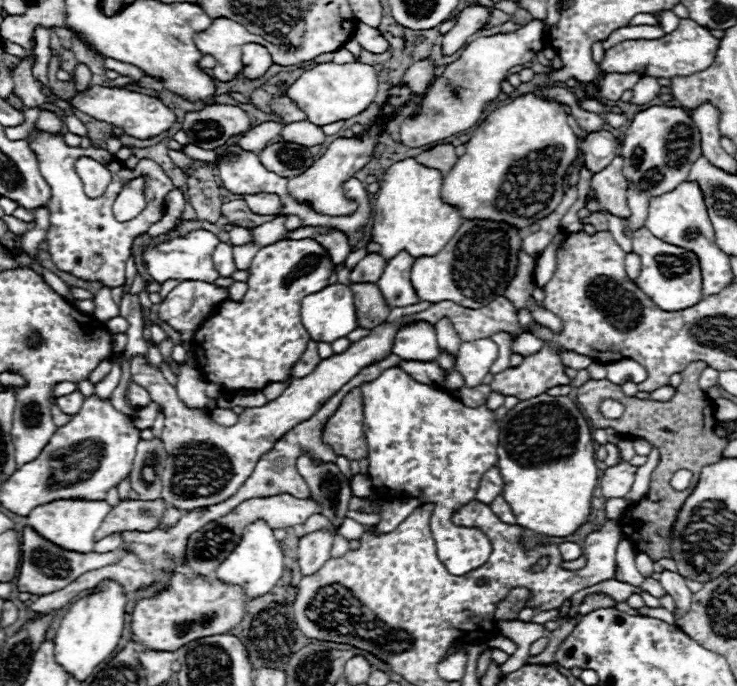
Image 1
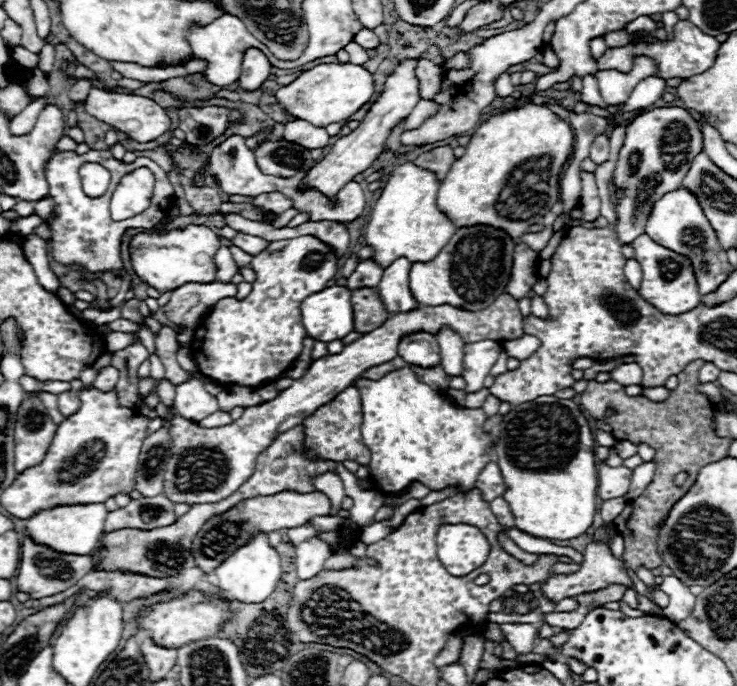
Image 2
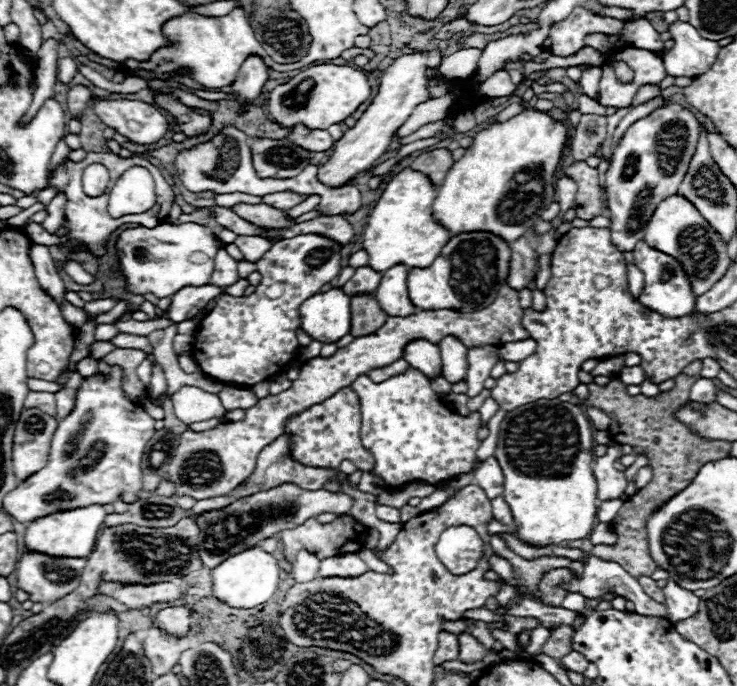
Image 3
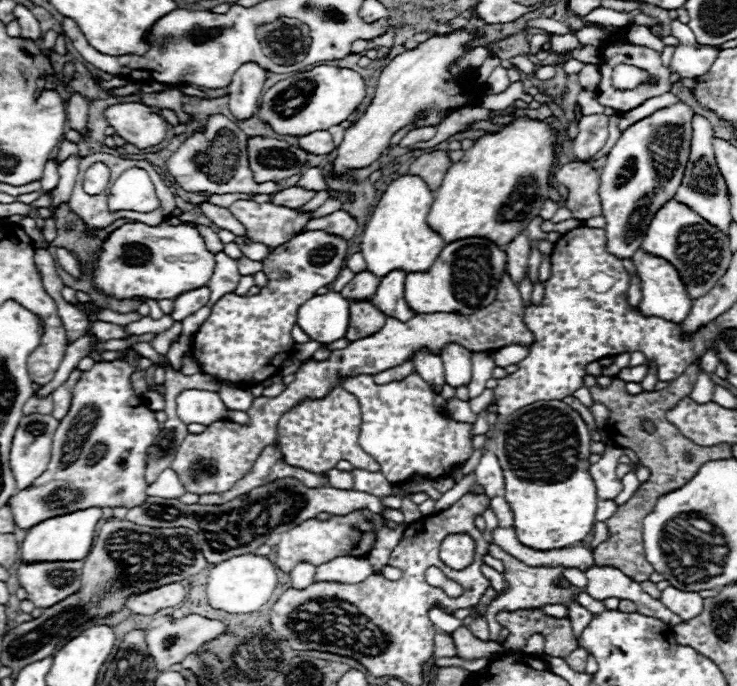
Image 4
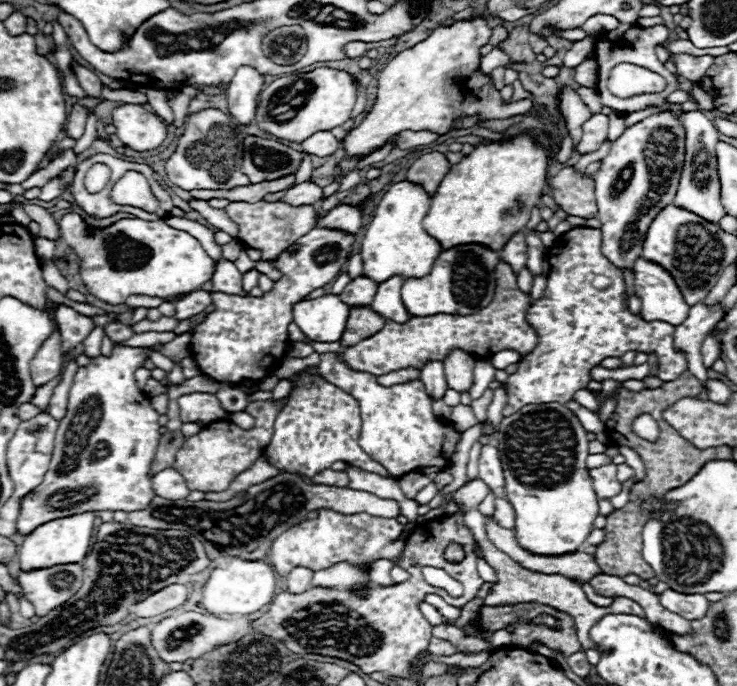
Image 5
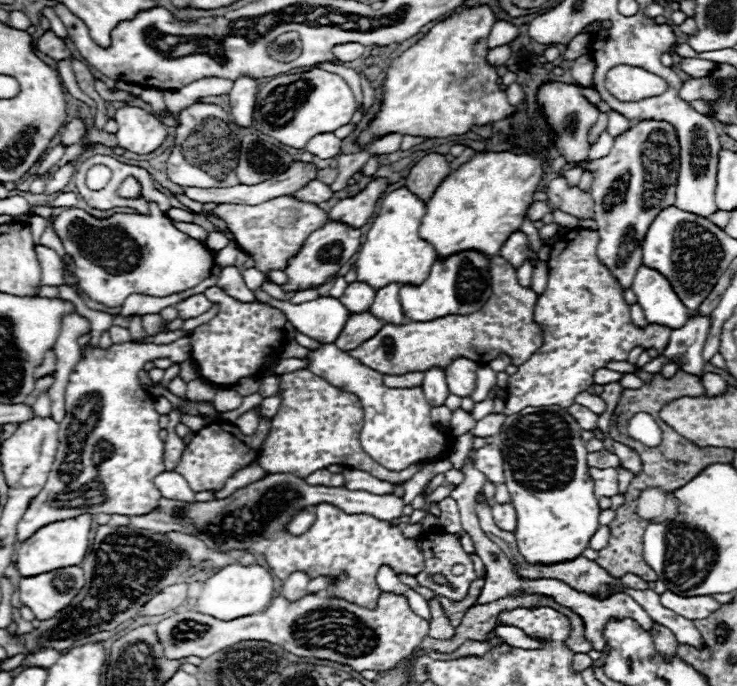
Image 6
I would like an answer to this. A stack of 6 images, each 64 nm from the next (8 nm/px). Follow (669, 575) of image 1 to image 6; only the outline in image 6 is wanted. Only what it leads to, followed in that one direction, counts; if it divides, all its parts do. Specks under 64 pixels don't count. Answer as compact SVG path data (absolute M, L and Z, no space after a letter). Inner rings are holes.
M672 592L660 594L660 602L664 608L674 610L676 614L688 618L688 620L702 620L708 614L712 614L718 608L718 602L710 596L696 596L696 598L684 598L676 596Z

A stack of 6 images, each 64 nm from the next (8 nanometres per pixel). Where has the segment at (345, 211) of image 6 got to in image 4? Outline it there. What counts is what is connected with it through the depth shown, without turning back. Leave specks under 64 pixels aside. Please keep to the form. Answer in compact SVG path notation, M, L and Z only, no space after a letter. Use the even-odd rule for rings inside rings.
M336 210L324 218L312 218L308 220L308 226L304 226L302 232L308 232L308 230L324 230L328 234L336 234L338 238L344 238L344 240L350 240L354 234L356 234L356 220L350 218L344 210Z

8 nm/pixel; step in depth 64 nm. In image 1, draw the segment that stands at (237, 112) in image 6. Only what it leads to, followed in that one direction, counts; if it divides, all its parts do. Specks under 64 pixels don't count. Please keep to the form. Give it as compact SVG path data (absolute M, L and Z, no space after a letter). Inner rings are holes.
M244 44L242 46L242 64L244 64L244 74L248 78L260 78L272 66L272 56L260 44Z

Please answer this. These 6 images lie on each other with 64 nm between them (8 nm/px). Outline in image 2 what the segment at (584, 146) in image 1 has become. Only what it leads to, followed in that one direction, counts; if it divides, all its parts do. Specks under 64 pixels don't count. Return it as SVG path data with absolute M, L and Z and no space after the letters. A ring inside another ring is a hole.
M606 134L596 136L596 140L590 146L590 160L596 164L604 164L610 158L610 138Z

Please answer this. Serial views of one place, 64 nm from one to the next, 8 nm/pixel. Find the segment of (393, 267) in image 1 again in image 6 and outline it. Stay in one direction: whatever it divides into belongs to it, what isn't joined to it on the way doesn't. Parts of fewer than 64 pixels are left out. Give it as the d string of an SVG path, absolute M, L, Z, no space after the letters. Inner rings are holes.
M396 282L380 288L370 306L370 312L376 314L376 318L382 318L384 324L388 324L388 322L404 324L406 322L406 316L402 312L402 304L398 298L398 290L400 290L400 284L396 284Z

